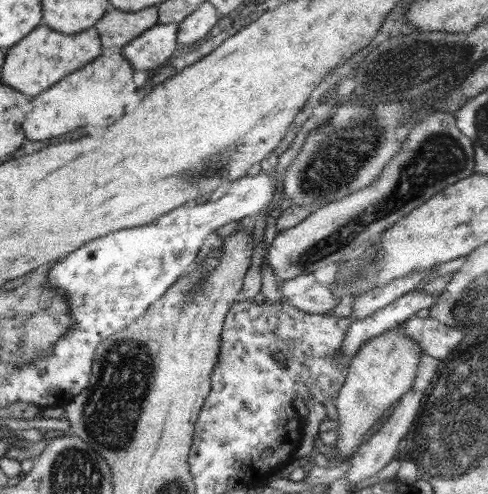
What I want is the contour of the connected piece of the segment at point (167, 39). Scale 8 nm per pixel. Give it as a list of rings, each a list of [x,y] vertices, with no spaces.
[[[159,23],[123,48],[136,70],[152,70],[168,62],[180,42],[181,23]]]

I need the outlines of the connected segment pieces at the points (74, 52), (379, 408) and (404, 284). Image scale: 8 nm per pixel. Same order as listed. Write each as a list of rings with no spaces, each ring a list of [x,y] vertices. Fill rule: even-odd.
[[[42,24],[34,33],[20,41],[15,48],[7,51],[3,83],[16,87],[22,93],[37,97],[103,56],[106,48],[103,45],[102,34],[96,27],[82,33],[66,34]]]
[[[402,324],[360,346],[360,350],[357,350],[356,356],[349,363],[344,384],[334,400],[338,413],[336,432],[340,437],[331,445],[336,452],[335,459],[340,463],[336,464],[336,467],[351,459],[362,445],[364,436],[370,432],[382,414],[388,408],[392,408],[392,404],[396,404],[402,398],[402,394],[411,390],[421,356],[420,346],[404,334]]]
[[[436,265],[430,270],[418,270],[418,272],[412,272],[412,274],[404,276],[404,278],[396,278],[396,280],[388,282],[382,288],[374,288],[374,290],[363,292],[350,303],[352,315],[347,319],[352,323],[374,314],[377,310],[394,302],[400,295],[416,290],[423,282],[423,279],[434,270],[436,270]]]

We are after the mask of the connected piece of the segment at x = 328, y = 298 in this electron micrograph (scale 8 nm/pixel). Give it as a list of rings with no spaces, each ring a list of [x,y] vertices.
[[[302,273],[294,278],[284,279],[279,283],[278,291],[292,306],[308,314],[330,314],[329,310],[339,302],[332,296],[329,286],[316,281],[314,273]]]

